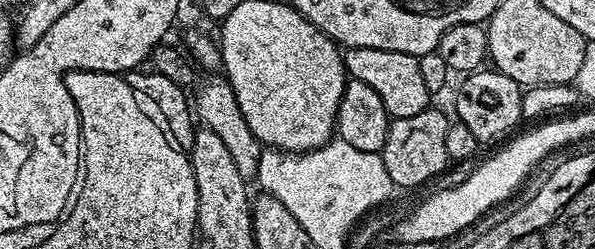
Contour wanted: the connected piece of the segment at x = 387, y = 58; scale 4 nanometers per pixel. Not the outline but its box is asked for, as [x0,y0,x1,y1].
[342,48,433,119]

